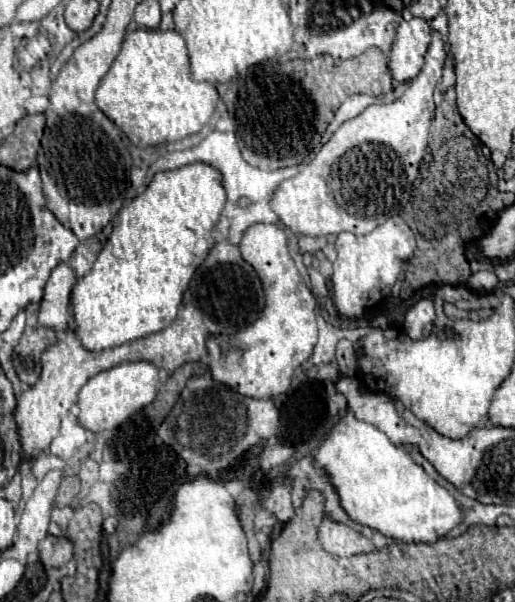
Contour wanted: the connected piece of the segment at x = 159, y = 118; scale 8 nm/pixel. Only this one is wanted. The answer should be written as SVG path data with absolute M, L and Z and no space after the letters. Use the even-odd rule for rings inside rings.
M174 30L128 32L118 58L96 90L96 106L138 148L176 142L200 132L214 114L218 98L212 84L190 80L186 42Z

